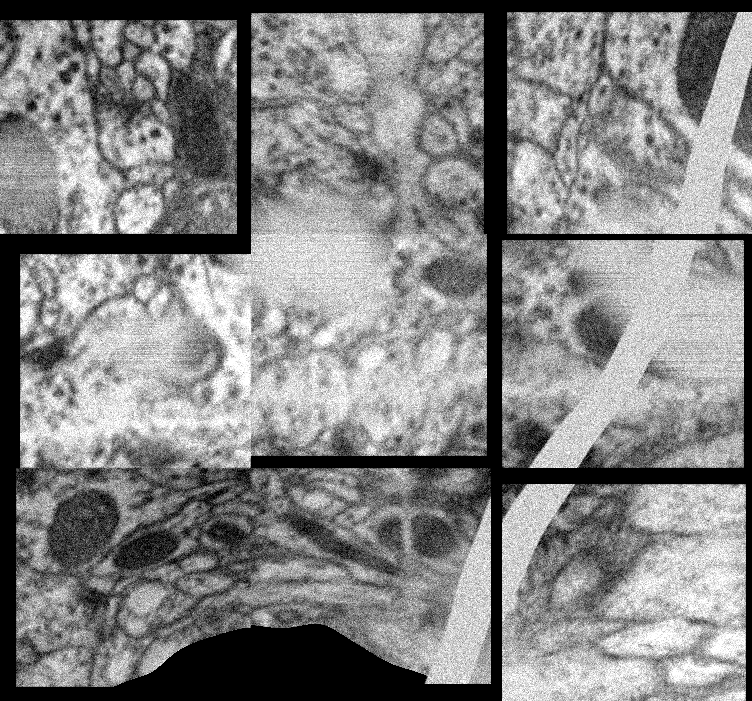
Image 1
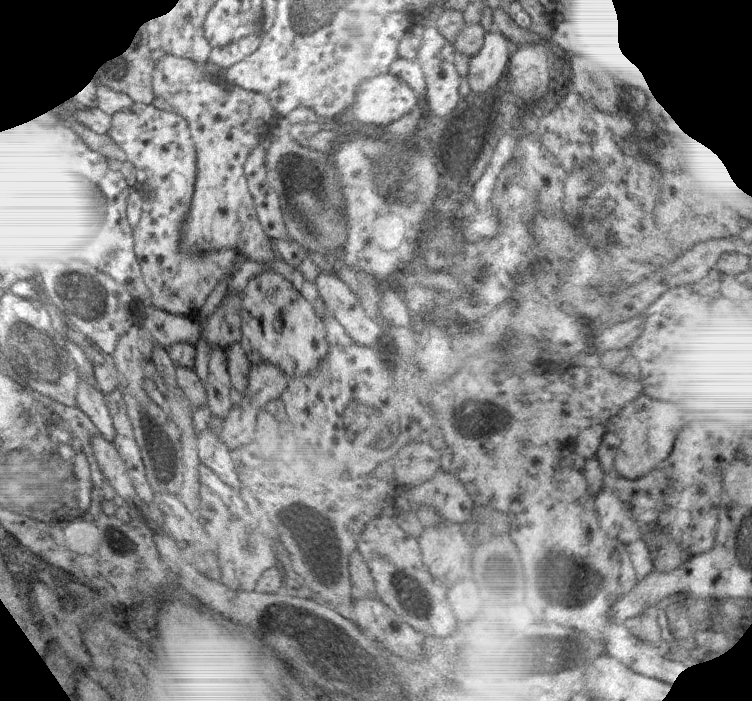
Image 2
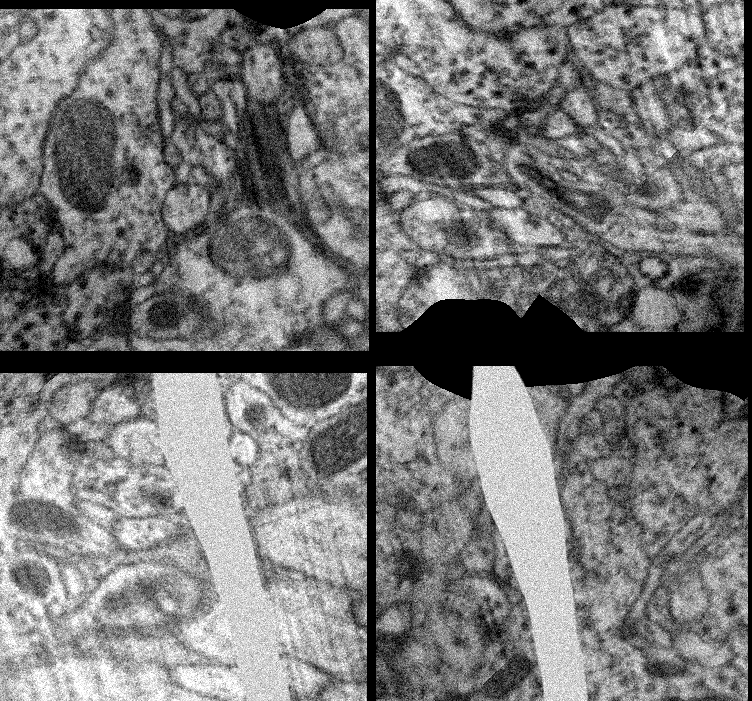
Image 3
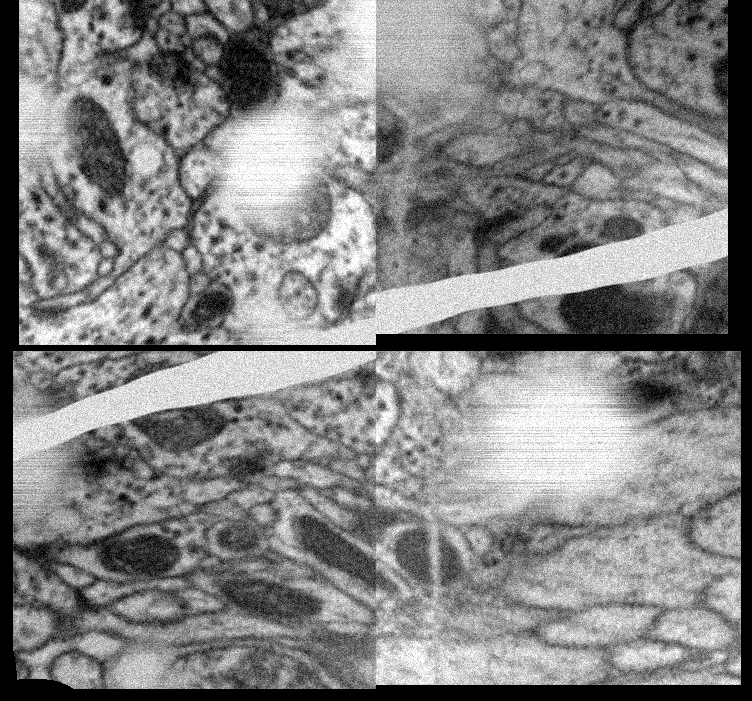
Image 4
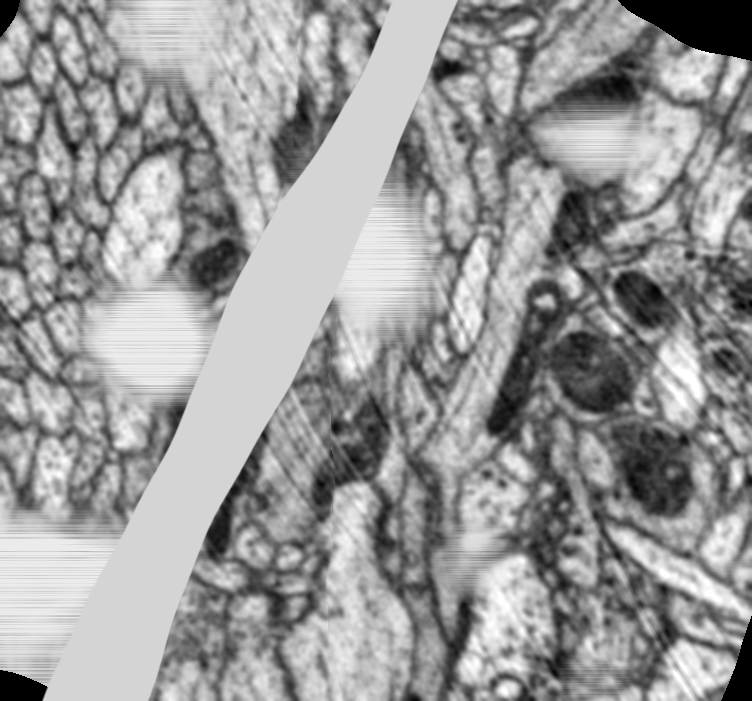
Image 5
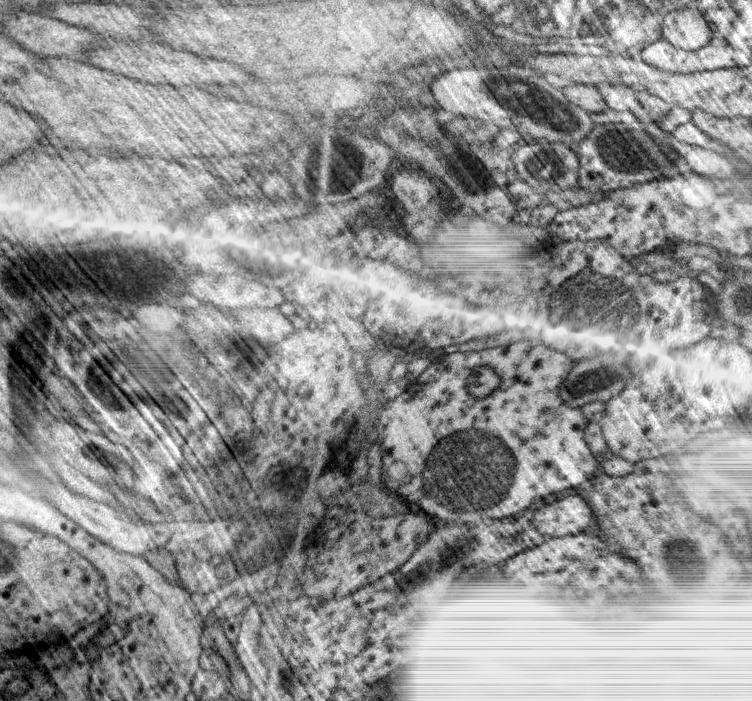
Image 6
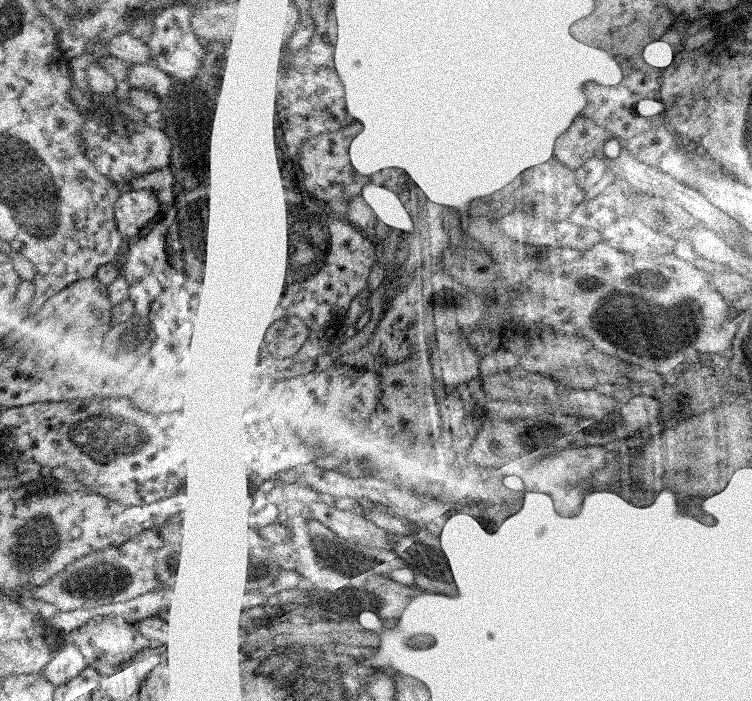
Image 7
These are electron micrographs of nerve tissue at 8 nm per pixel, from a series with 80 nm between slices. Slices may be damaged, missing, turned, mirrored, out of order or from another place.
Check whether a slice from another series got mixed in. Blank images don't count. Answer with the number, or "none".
5

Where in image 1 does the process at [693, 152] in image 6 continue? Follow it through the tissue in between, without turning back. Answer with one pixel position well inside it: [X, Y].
[173, 539]

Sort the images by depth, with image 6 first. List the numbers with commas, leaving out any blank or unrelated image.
6, 4, 7, 1, 3, 2

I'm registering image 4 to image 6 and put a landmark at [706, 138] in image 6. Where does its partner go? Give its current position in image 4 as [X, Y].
[57, 574]

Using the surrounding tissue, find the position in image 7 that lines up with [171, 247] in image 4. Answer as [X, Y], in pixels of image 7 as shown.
[99, 277]

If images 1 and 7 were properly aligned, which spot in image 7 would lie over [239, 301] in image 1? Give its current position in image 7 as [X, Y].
[181, 298]

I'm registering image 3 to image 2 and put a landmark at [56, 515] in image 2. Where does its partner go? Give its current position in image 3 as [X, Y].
[624, 314]

